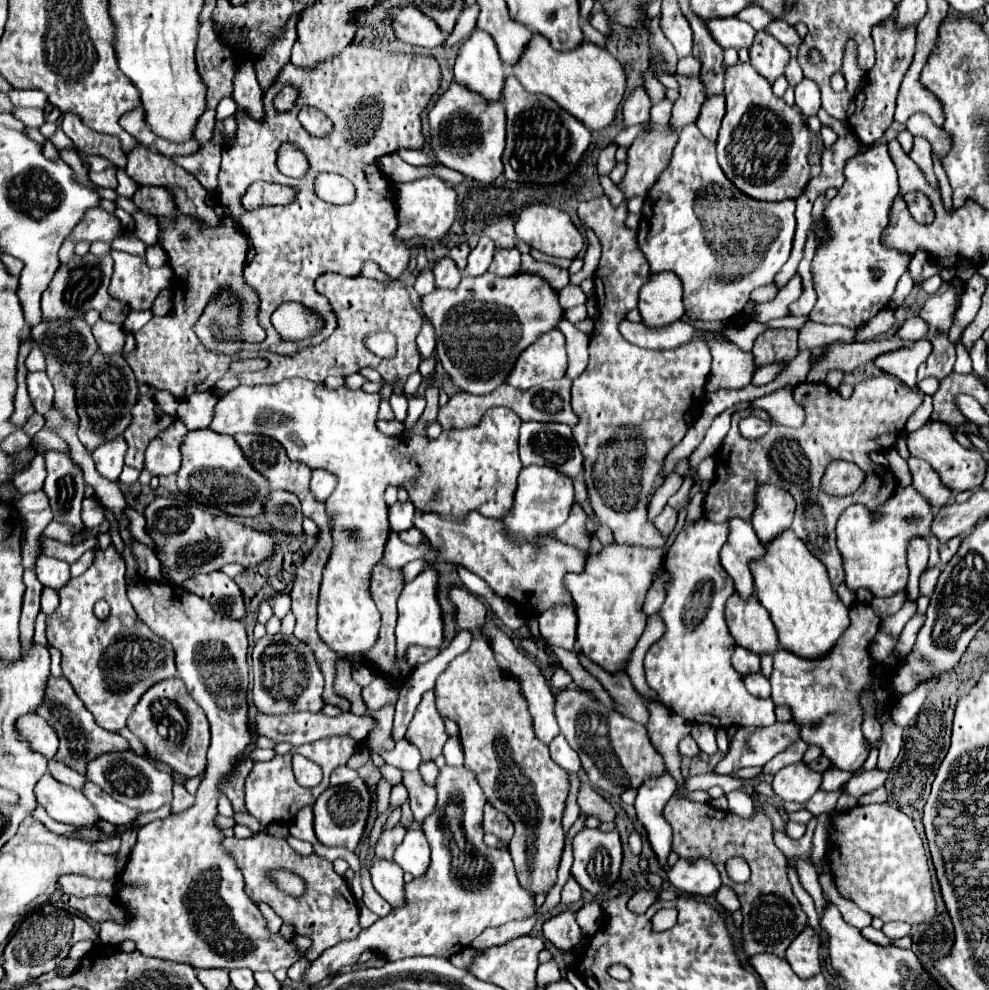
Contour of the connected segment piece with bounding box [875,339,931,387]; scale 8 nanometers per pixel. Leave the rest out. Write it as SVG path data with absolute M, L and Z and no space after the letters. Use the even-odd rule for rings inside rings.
M921 339L911 347L879 355L875 359L875 365L893 377L899 377L907 387L915 387L917 367L929 357L929 353L931 353L931 343L927 339Z

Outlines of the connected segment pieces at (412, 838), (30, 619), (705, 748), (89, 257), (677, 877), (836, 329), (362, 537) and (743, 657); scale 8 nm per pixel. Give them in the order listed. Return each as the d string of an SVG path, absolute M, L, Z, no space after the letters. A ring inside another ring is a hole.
M421 829L409 831L403 843L395 849L395 863L413 877L421 877L429 869L429 853L431 849L425 833Z
M25 569L23 583L27 585L27 591L23 595L23 609L21 609L19 629L21 629L23 649L29 649L31 639L33 639L33 623L35 623L35 617L39 613L39 599L41 599L43 585L39 585L39 579L35 577L33 569Z
M693 725L691 737L697 741L703 753L713 755L717 753L717 743L715 743L715 727L711 725Z
M87 253L85 257L77 257L73 255L73 259L65 265L59 265L57 273L53 275L49 287L43 291L41 297L41 311L43 311L43 319L45 321L53 321L53 319L73 319L79 315L85 315L85 311L97 309L101 313L101 319L105 321L115 321L115 323L123 323L126 330L139 330L152 318L150 310L131 311L127 317L127 307L119 301L115 301L113 297L109 297L107 287L109 287L109 279L113 273L113 257L111 253L103 255L103 257L95 257L93 253Z
M699 857L695 861L683 861L679 859L669 869L671 883L679 891L687 891L693 895L715 895L721 887L719 871L715 869L713 861L707 861L707 857Z
M807 321L799 329L799 349L819 347L819 339L845 339L845 341L855 343L857 331L841 327L841 325L821 325L815 321Z
M293 378L285 379L277 385L256 385L249 387L245 385L239 385L234 390L230 391L219 399L217 407L215 407L215 417L213 417L213 423L211 423L211 429L219 435L237 435L237 433L261 433L261 435L267 435L267 437L275 437L287 451L289 459L291 461L299 461L299 463L305 463L309 465L311 469L325 469L325 471L331 471L337 475L339 483L337 483L337 489L335 493L327 499L327 511L329 511L329 517L333 519L333 525L335 525L335 547L333 547L333 553L331 553L331 559L325 567L325 573L323 573L323 583L321 583L321 593L319 593L319 619L317 619L317 631L321 635L321 639L337 653L341 655L353 655L353 653L363 653L367 651L369 647L375 645L377 641L377 633L379 633L379 625L381 625L381 617L379 617L379 611L371 599L371 595L367 593L367 577L373 569L373 565L383 557L385 553L385 543L387 543L387 537L389 537L389 519L387 519L387 503L385 503L385 489L389 485L393 487L403 487L407 489L407 493L411 495L411 501L415 503L415 509L421 511L421 513L437 513L439 517L443 519L457 519L461 521L463 517L467 517L467 513L471 511L477 511L481 513L483 517L493 517L493 519L503 519L505 513L511 511L511 505L513 505L513 495L515 495L515 485L517 485L517 475L521 471L521 461L519 461L519 455L517 455L517 437L519 437L519 425L521 425L521 419L517 417L517 413L513 413L511 409L503 409L503 407L495 407L495 409L489 409L483 417L483 421L477 425L477 427L471 427L471 429L451 429L451 431L443 431L437 439L429 439L427 435L397 435L397 437L391 437L391 435L385 435L385 433L379 433L379 429L375 427L375 421L377 421L377 407L379 407L379 395L377 393L365 393L363 389L347 389L347 387L339 387L339 389L327 389L323 383L311 383L307 379Z
M737 647L733 657L731 657L731 663L735 667L735 671L741 675L741 677L747 677L747 673L759 673L761 669L761 663L759 663L759 657L743 647Z

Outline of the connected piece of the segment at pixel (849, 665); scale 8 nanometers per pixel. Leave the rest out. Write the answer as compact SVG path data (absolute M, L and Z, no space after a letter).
M855 603L849 611L851 625L837 641L837 645L827 653L827 657L805 661L783 649L773 653L773 673L771 673L771 699L775 705L785 705L791 709L793 721L801 727L801 739L807 745L821 747L823 755L839 769L853 771L867 759L867 745L861 731L863 707L859 695L871 691L875 699L875 710L885 711L895 701L893 693L893 667L884 662L876 663L869 655L869 645L879 631L881 619L875 615L871 605Z

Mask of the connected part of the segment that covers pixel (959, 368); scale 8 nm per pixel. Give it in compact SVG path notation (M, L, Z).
M961 341L957 343L957 361L955 361L955 365L953 365L953 371L955 371L955 373L961 373L961 375L973 373L973 369L971 369L971 357L969 357L969 353L965 351L965 347L961 345Z

